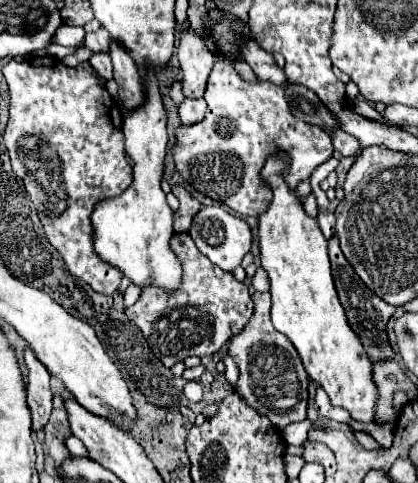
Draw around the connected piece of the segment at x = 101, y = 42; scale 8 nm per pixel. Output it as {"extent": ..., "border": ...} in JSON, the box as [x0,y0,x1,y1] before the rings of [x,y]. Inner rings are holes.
{"extent":[83,27,111,51],"border":[[[101,27],[101,29],[95,31],[95,33],[87,33],[83,43],[85,43],[91,51],[109,51],[109,39],[111,39],[109,31],[105,31],[105,29]]]}

